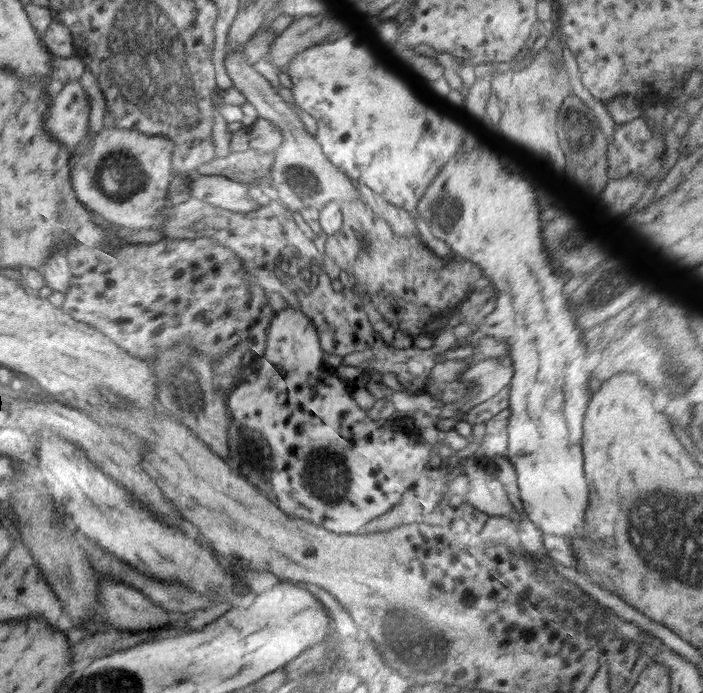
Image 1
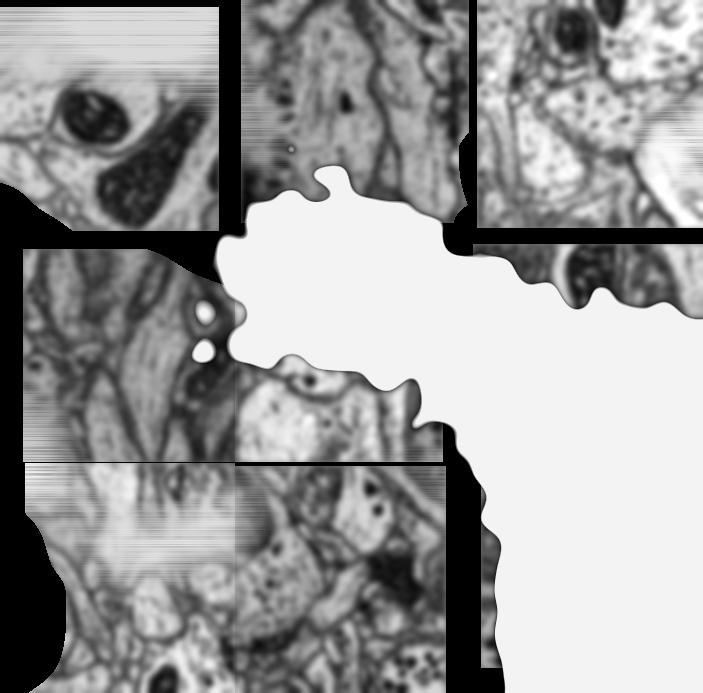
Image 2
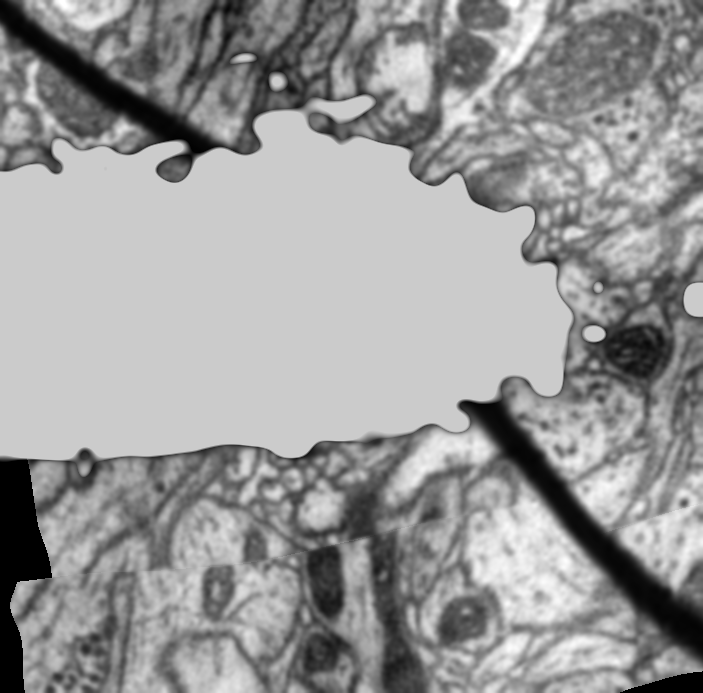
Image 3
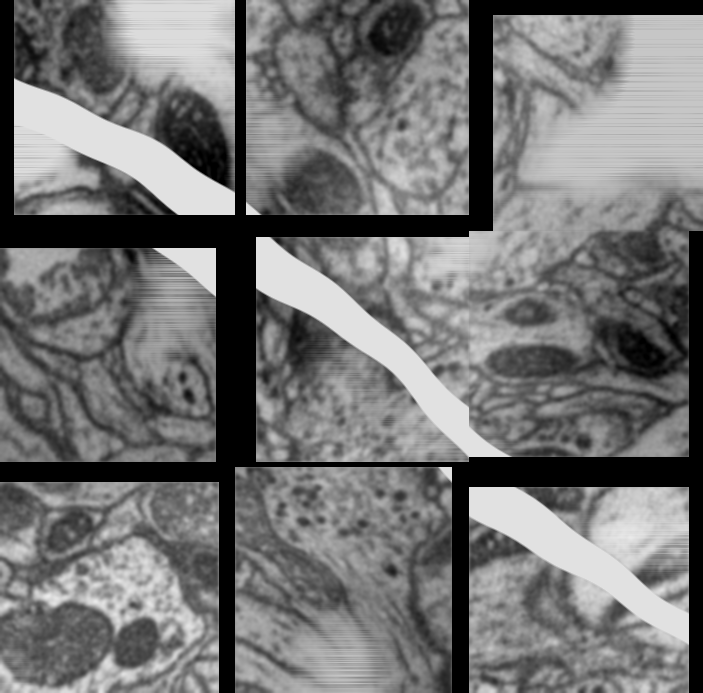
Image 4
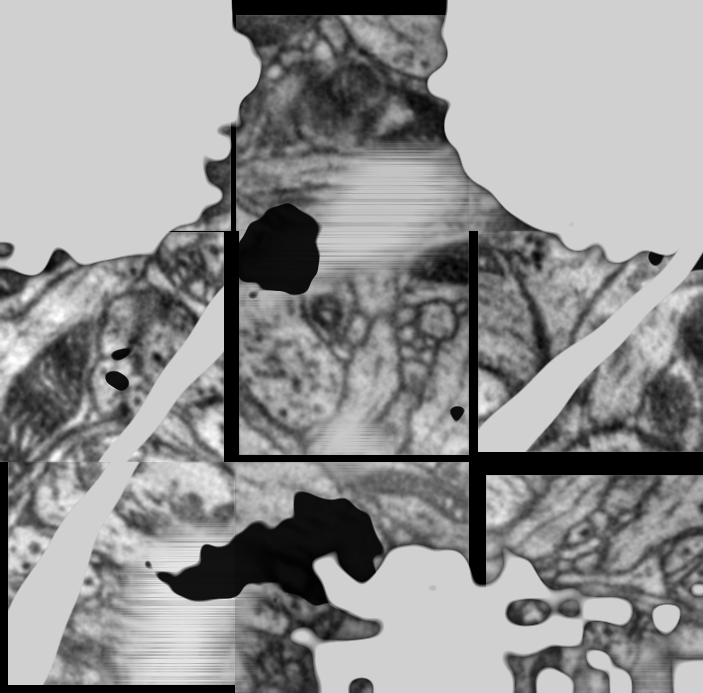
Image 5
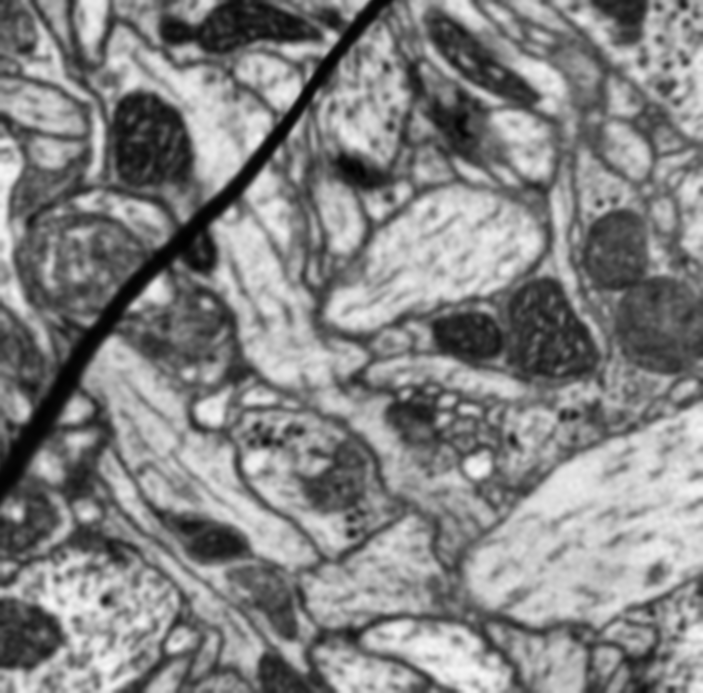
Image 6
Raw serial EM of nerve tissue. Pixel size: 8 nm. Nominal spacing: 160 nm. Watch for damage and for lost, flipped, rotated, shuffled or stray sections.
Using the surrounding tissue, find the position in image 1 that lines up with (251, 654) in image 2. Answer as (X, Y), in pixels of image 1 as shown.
(455, 329)

